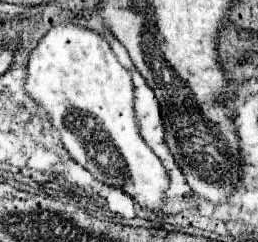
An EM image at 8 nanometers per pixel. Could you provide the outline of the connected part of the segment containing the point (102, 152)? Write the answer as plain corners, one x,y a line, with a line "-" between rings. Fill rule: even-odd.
73,23
55,25
31,53
27,65
25,89
37,101
37,105
51,115
53,127
61,133
65,149
77,163
81,163
87,171
91,171
99,181
109,179
113,187
123,189
141,207
151,211
161,211
169,179
159,157
147,147
147,143
139,135
139,127
135,123
135,111
133,111
131,75
117,61
105,37
101,37
95,31
77,27

